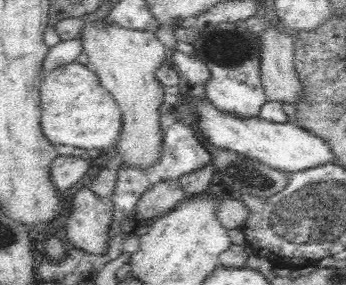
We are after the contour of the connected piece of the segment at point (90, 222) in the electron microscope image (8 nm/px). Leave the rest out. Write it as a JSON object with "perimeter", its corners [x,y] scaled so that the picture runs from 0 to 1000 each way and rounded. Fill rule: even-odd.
{"perimeter":[[[260,656],[220,674],[188,761],[182,835],[257,895],[303,895],[315,870],[315,807],[327,779],[327,705],[286,695]]]}

